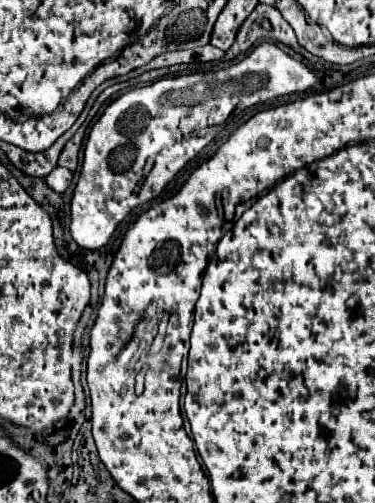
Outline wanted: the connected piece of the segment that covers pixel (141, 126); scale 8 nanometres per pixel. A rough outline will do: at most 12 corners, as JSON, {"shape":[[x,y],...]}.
{"shape":[[275,43],[135,87],[93,125],[71,237],[101,249],[213,139],[317,77]]}

